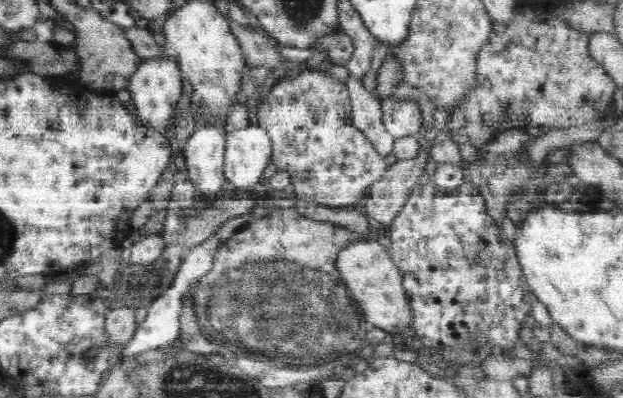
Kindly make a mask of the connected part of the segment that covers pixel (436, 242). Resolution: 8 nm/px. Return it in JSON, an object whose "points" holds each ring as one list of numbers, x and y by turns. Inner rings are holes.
{"points":[[433,181,425,183,425,185,422,186,417,183,415,186,419,187,419,197,415,197,415,199,419,199,419,211,425,211,425,213,409,213,409,198,407,197,401,209,399,209,397,215,393,218,393,222,390,223,389,228,392,244,390,250,391,257,393,262,397,265,397,268,399,268,404,275,405,292,408,293,409,300,412,301,412,306,415,311,415,319,413,320,411,329,415,330,417,343,426,345,427,347,437,345,439,348,443,348,445,345,453,343,455,339,465,336,467,331,475,331,483,335,483,341,480,343,481,346,490,341,495,343,495,347,514,346,519,337,517,331,522,327,525,316,527,313,530,313,531,309,525,299,526,290,529,289,528,283,527,280,525,280,523,269,519,264,514,243,505,239,503,234,498,236,498,231,495,231,495,228,491,226,489,215,485,213,485,202,482,201,477,188,475,188,473,184,464,181,459,187,452,188,448,191,440,190,438,185],[473,259,477,259,479,263,477,263,475,267,470,267,470,263]]}

